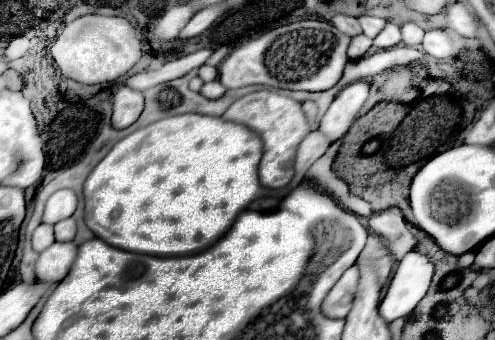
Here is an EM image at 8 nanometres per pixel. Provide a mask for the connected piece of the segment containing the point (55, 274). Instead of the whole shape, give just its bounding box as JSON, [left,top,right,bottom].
[36,241,78,283]

